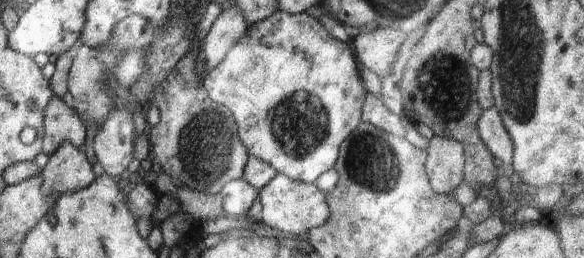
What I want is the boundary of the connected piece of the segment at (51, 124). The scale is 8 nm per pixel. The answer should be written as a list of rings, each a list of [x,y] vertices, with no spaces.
[[[55,94],[45,107],[42,131],[42,152],[48,157],[65,141],[85,150],[87,133],[82,118]]]

